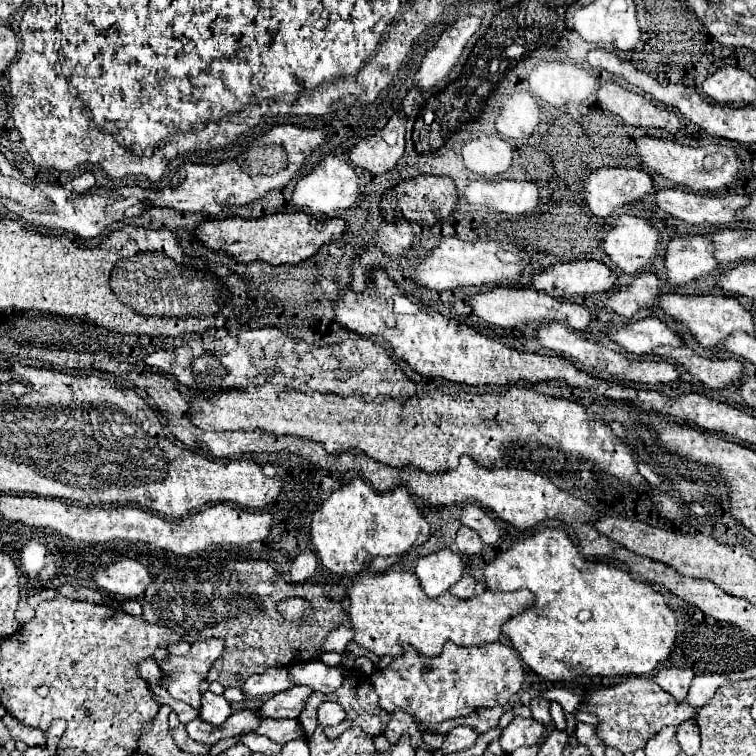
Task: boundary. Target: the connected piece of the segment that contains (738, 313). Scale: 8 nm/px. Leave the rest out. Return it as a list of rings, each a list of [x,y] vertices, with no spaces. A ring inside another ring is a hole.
[[[663,293],[659,297],[661,309],[675,321],[687,327],[687,331],[701,343],[703,347],[717,347],[721,345],[733,329],[743,329],[747,333],[755,333],[753,319],[749,313],[739,305],[733,297],[721,297],[721,295],[679,295],[679,293]]]

